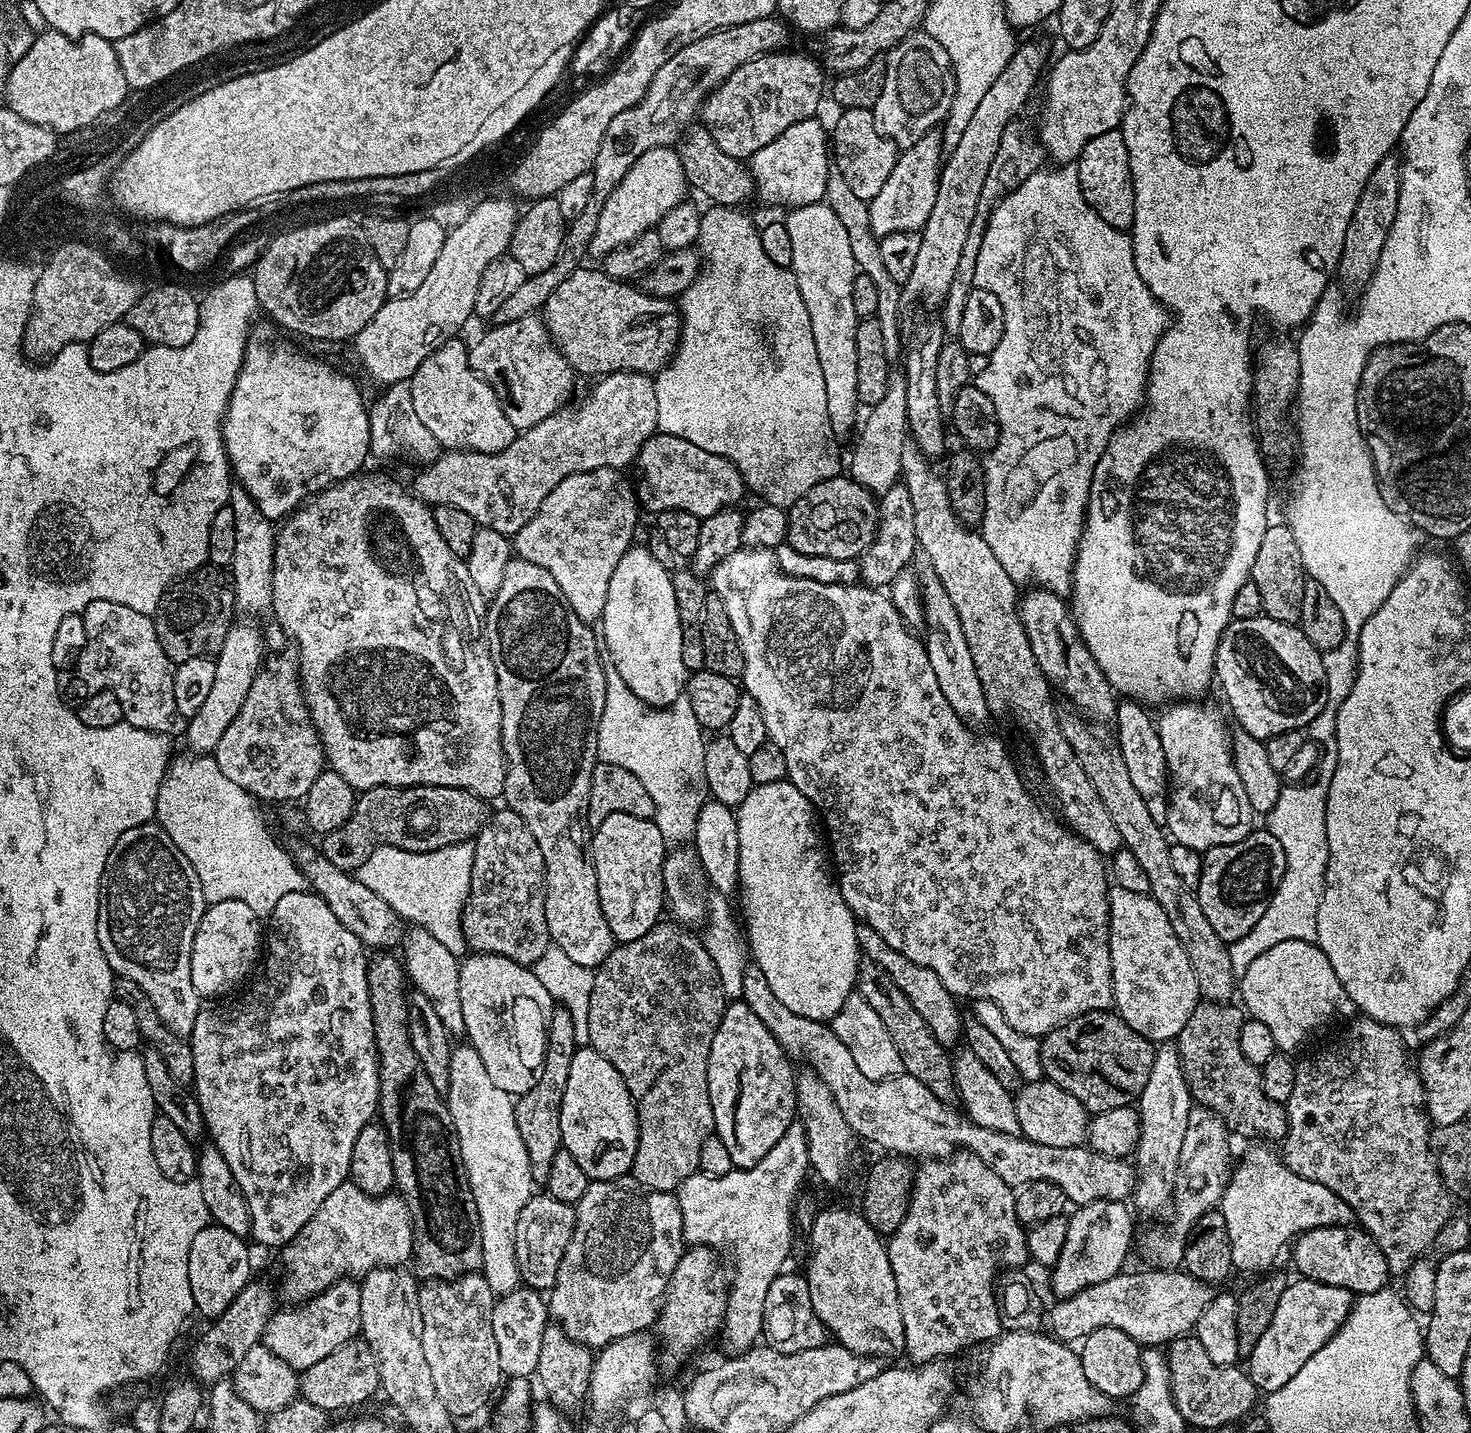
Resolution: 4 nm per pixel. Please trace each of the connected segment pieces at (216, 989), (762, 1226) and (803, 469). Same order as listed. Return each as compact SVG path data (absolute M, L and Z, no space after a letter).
M227 900L205 907L202 922L198 922L198 930L194 934L194 946L190 954L190 982L194 982L194 990L198 990L201 998L220 996L230 991L235 984L249 979L248 971L255 964L257 967L262 952L260 924L261 917L256 916L254 910L246 906L246 902Z
M794 1122L782 1134L778 1146L762 1158L753 1168L733 1170L721 1176L707 1176L697 1170L690 1178L680 1184L675 1193L678 1206L682 1210L682 1230L685 1241L689 1245L705 1244L707 1248L721 1250L732 1248L732 1268L736 1273L730 1276L730 1291L728 1293L728 1308L724 1311L724 1348L728 1354L745 1353L761 1339L762 1314L766 1306L766 1290L770 1290L770 1282L785 1271L785 1264L790 1254L791 1246L791 1214L793 1204L801 1191L800 1183L804 1175L809 1175L808 1147L806 1134L800 1123Z
M712 206L709 209L700 217L700 233L695 242L702 257L700 275L678 297L678 343L672 359L654 376L658 394L658 429L671 436L686 438L686 442L694 442L694 446L726 458L740 471L749 493L757 492L763 503L788 510L812 486L837 475L842 468L824 445L824 432L826 436L830 428L826 414L826 381L822 379L822 365L818 363L818 350L814 346L814 334L810 331L810 314L806 314L806 302L802 302L802 290L798 290L798 278L794 278L792 269L778 266L778 262L773 262L766 255L766 250L762 250L758 224L740 212L744 210L739 207Z

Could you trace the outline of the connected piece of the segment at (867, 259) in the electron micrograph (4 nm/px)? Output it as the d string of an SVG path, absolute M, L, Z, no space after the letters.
M829 171L826 182L826 192L823 203L838 214L839 221L842 222L846 230L847 237L850 238L850 250L854 253L854 262L857 269L863 275L874 281L874 286L878 289L878 310L874 319L882 326L882 338L886 342L886 354L889 358L895 357L902 348L902 328L900 332L900 300L902 301L902 286L890 278L886 271L886 266L882 263L882 250L878 237L870 230L870 214L868 213L868 201L858 198L850 186L846 186L846 178L842 178L839 172Z

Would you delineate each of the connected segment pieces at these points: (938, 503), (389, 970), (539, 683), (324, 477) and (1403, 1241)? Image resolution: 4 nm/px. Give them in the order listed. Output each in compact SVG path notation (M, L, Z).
M905 444L900 471L914 508L916 542L919 551L928 555L926 562L938 574L938 582L946 586L946 594L950 594L950 602L958 612L958 622L962 622L962 634L966 634L966 643L970 645L989 713L993 717L1009 716L1024 731L1036 751L1044 780L1060 803L1063 823L1090 842L1101 856L1111 858L1121 851L1120 835L1114 830L1110 814L1106 814L1106 806L1102 806L1102 798L1098 798L1098 790L1094 790L1094 782L1086 778L1082 762L1078 762L1074 750L1070 750L1070 742L1066 742L1066 734L1062 734L1058 708L1052 705L1054 689L1042 674L1020 621L1018 585L1002 570L1002 562L994 558L979 531L962 523L954 510L950 510L944 476L928 464L931 464L929 457L923 456L915 444Z
M380 954L368 966L368 989L370 990L370 1006L374 1018L374 1034L376 1035L376 1054L380 1058L380 1107L379 1119L388 1134L392 1147L394 1162L395 1187L399 1195L408 1203L412 1215L412 1254L414 1264L420 1267L419 1275L429 1281L456 1280L459 1276L476 1274L481 1271L482 1238L478 1222L478 1206L474 1206L474 1194L470 1190L470 1182L466 1178L466 1170L462 1162L462 1154L458 1146L458 1134L454 1130L454 1122L450 1118L445 1097L426 1078L426 1070L418 1062L418 1054L414 1054L414 1046L410 1046L408 1033L408 998L406 973L404 965L395 955Z
M514 558L506 566L506 574L502 577L502 586L498 586L498 594L491 597L490 603L486 608L486 615L484 618L484 637L488 640L488 649L490 650L490 658L494 662L494 670L498 674L498 698L502 706L502 746L504 747L504 757L508 763L508 773L504 779L504 790L502 793L502 800L509 808L513 808L515 812L522 818L522 822L526 822L526 826L530 826L530 834L534 834L534 842L538 842L538 850L542 850L542 858L544 859L544 889L546 890L546 926L548 927L548 935L551 943L562 949L567 956L578 962L578 966L586 966L593 970L599 968L602 961L604 961L609 954L611 954L614 947L614 941L610 934L610 926L606 926L606 914L602 914L602 902L598 902L598 878L596 871L592 865L592 858L590 855L590 829L588 827L588 799L590 798L590 778L594 766L598 762L596 751L598 750L598 722L602 722L602 706L606 706L606 678L604 677L604 664L600 661L600 653L602 651L601 645L598 643L598 636L591 632L593 630L582 618L578 618L574 610L567 604L567 598L564 596L562 590L559 588L558 582L555 581L554 576L550 570L544 570L540 566L534 565L533 562Z
M249 347L222 421L224 452L231 464L231 475L254 498L268 520L283 521L308 497L363 469L360 467L364 459L369 459L371 446L368 412L369 405L359 386L326 361L315 360L296 348Z
M1359 1018L1360 1020L1353 1019L1351 1022L1353 1024L1348 1024L1345 1026L1344 1029L1341 1030L1340 1033L1337 1034L1336 1037L1333 1038L1329 1044L1324 1044L1321 1046L1317 1052L1312 1052L1309 1054L1308 1057L1305 1058L1303 1061L1302 1059L1297 1063L1296 1066L1296 1077L1294 1078L1294 1091L1290 1094L1290 1098L1287 1102L1287 1109L1288 1109L1288 1132L1284 1135L1282 1141L1282 1159L1286 1167L1293 1171L1294 1174L1300 1175L1304 1179L1308 1179L1310 1182L1320 1182L1323 1186L1326 1186L1327 1189L1332 1190L1334 1194L1338 1194L1340 1198L1342 1198L1343 1202L1346 1202L1346 1205L1350 1206L1355 1216L1355 1219L1358 1221L1359 1227L1363 1228L1365 1232L1368 1232L1373 1238L1374 1242L1380 1249L1382 1250L1382 1254L1386 1258L1386 1266L1388 1267L1389 1274L1392 1278L1399 1278L1407 1277L1408 1271L1412 1266L1414 1266L1416 1260L1419 1260L1420 1257L1423 1257L1425 1253L1428 1251L1427 1248L1430 1249L1435 1245L1436 1239L1439 1236L1439 1232L1442 1230L1444 1226L1446 1226L1449 1219L1451 1219L1454 1215L1454 1209L1452 1209L1452 1203L1454 1203L1454 1197L1451 1192L1449 1192L1448 1188L1442 1182L1442 1178L1440 1177L1440 1172L1436 1168L1436 1165L1432 1158L1432 1147L1428 1145L1428 1137L1430 1135L1430 1121L1428 1118L1428 1110L1424 1106L1424 1083L1420 1081L1420 1074L1415 1063L1412 1064L1408 1061L1408 1048L1404 1045L1404 1040L1399 1031L1395 1028L1391 1028L1388 1024L1383 1024L1382 1022L1378 1022L1377 1020L1370 1020L1367 1018Z

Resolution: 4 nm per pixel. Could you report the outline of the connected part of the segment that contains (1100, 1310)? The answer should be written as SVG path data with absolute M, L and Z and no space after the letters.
M1143 1270L1144 1272L1121 1271L1114 1278L1106 1278L1106 1282L1098 1282L1098 1286L1086 1286L1086 1290L1078 1290L1078 1294L1066 1296L1055 1301L1053 1308L1046 1312L1046 1328L1053 1337L1063 1342L1079 1341L1099 1328L1122 1330L1122 1334L1130 1334L1141 1346L1167 1346L1179 1336L1189 1335L1195 1329L1198 1318L1202 1318L1202 1310L1210 1306L1214 1295L1213 1289L1203 1280L1195 1280L1189 1272L1162 1272L1163 1270Z

